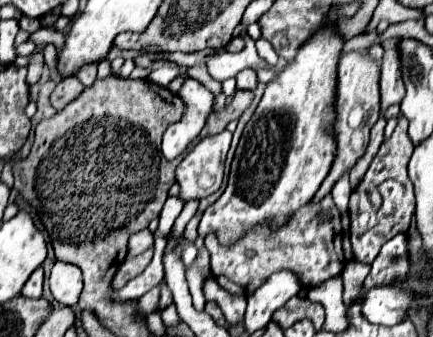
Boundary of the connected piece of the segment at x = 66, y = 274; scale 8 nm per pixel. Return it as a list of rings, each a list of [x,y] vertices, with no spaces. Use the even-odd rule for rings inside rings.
[[[55,261],[51,275],[49,275],[49,289],[51,289],[51,295],[57,303],[77,311],[79,309],[79,295],[83,289],[81,269],[77,269],[77,265],[71,265],[71,263]]]

